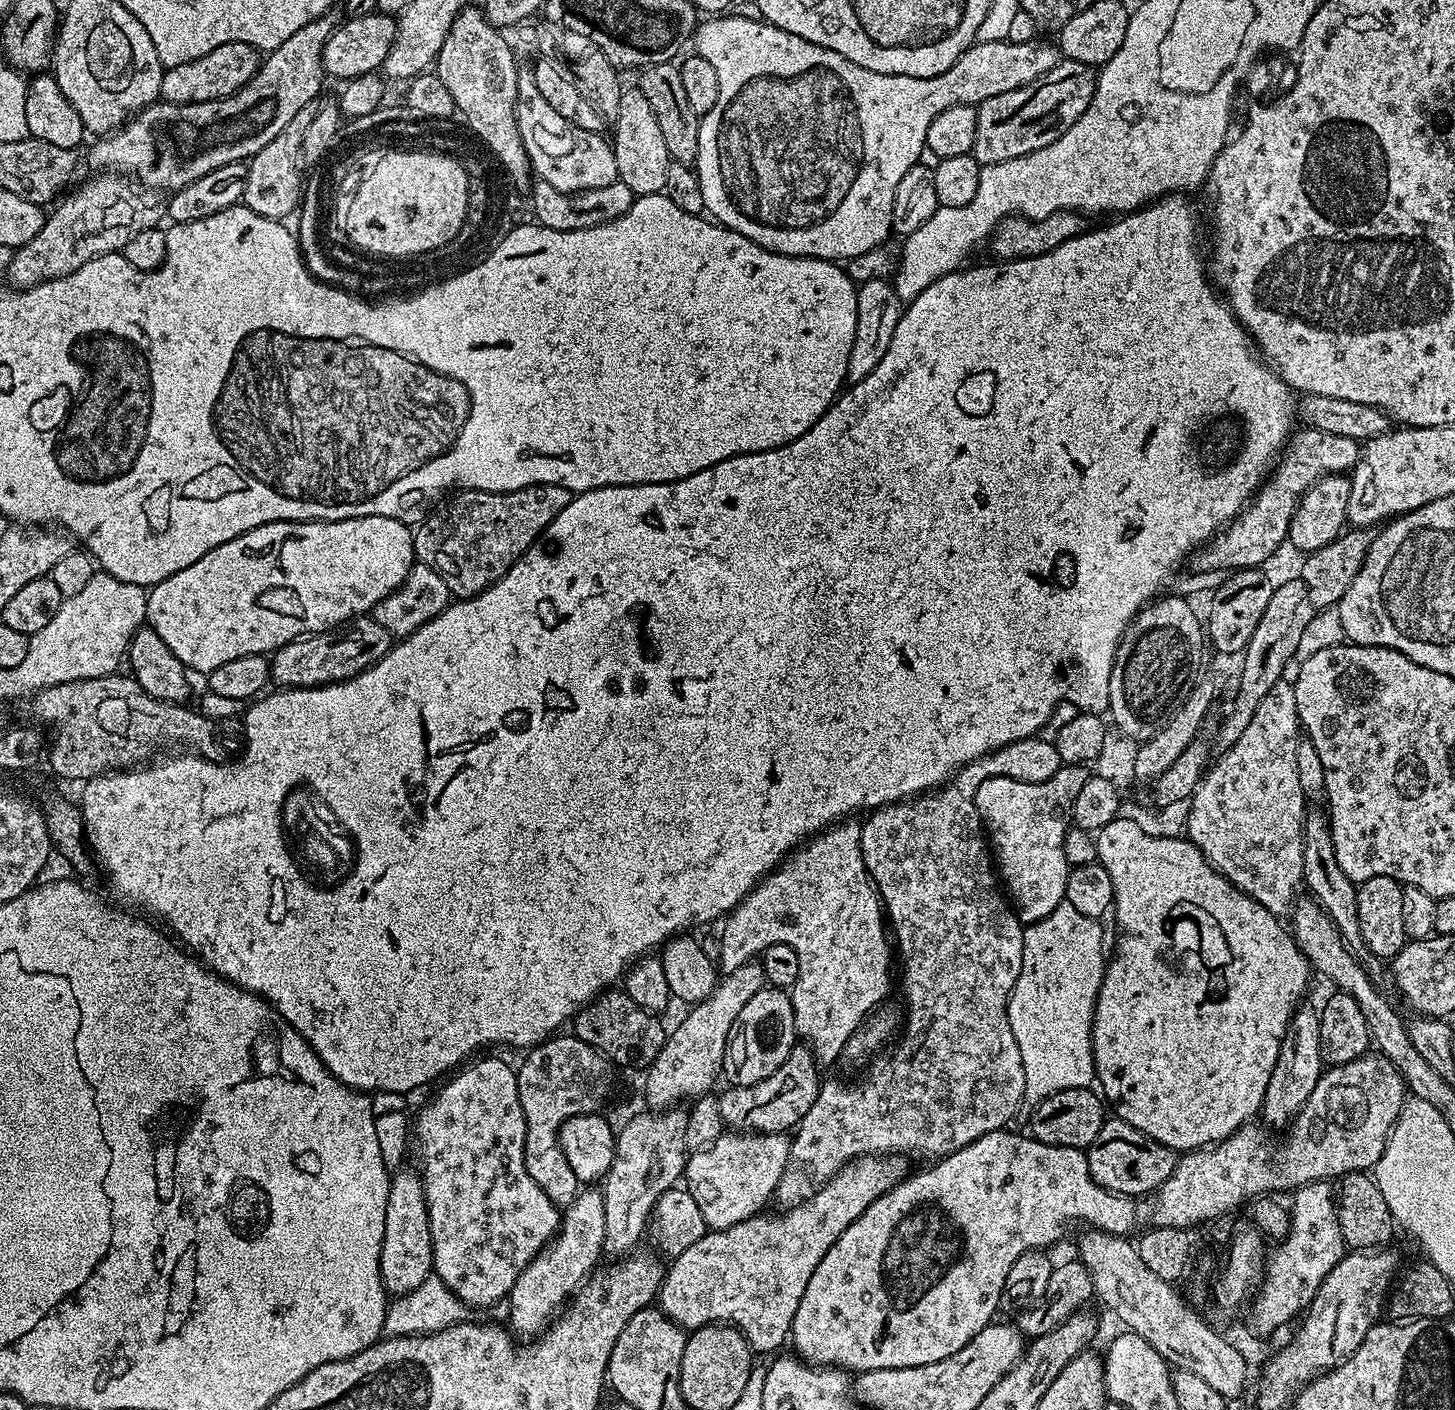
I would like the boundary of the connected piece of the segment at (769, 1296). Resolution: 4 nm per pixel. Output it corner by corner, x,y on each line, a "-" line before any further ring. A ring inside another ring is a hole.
873,1154
870,1156
860,1156
857,1160
853,1160
852,1163
847,1164
839,1174
830,1177
830,1179
827,1180
811,1198
804,1200
801,1204
785,1207
783,1210
780,1210
784,1212
778,1213
777,1216
761,1214
759,1216
752,1216
746,1222
738,1222
738,1226
730,1226
724,1232
709,1230
702,1238
698,1238
698,1242
694,1242
694,1246
682,1250
682,1254
675,1256
671,1263
667,1265
664,1281
660,1287
660,1294
658,1297
658,1307
660,1311
666,1313
674,1323
679,1324
680,1327
685,1330
701,1328
702,1326
706,1326
713,1322
730,1324
745,1336
749,1346
752,1347
753,1353
779,1353
781,1349
783,1349
780,1347
782,1347
783,1344
786,1344
786,1341
791,1337
794,1314
798,1311
798,1302
802,1302
802,1294
806,1294
806,1282
810,1282
810,1274
814,1274
814,1270
818,1266
818,1262
822,1262
826,1250
830,1250
830,1246
834,1246
836,1239
841,1236
841,1234
843,1234
843,1232
846,1231
846,1229
850,1227
850,1225
854,1223
868,1207
870,1207
870,1205
872,1205
882,1194
889,1192
895,1184
899,1184
901,1180
909,1175
910,1169
908,1169
908,1164
904,1160
907,1159
900,1154

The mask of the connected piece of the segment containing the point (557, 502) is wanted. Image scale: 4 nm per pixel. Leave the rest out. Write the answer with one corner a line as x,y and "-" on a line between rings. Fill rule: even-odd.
531,484
513,492
461,491
419,521
412,538
415,559
438,570
453,597
474,597
508,573
572,497
573,493
553,484

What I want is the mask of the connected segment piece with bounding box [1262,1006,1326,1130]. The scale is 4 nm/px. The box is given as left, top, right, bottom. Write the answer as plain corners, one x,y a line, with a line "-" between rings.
1301,1006
1292,1013
1292,1021
1288,1024
1286,1034
1280,1039
1278,1062
1270,1074
1270,1086
1266,1086
1264,1095
1263,1123
1273,1124
1280,1130
1287,1129
1310,1098
1310,1094
1314,1094
1314,1086
1318,1086
1318,1078
1325,1068
1320,1053
1320,1012

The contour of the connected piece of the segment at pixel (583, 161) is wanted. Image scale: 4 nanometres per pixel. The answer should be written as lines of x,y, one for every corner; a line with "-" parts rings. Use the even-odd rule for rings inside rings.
530,70
521,71
518,78
516,121
518,122
518,130
522,134
522,142
528,155
528,161
532,164
533,173
539,179
550,182
550,186
554,186
554,190
585,192
586,190
594,190
598,186
610,186
618,178
614,154
610,151
609,141
599,132
582,130
582,126
574,126
574,122
566,122
566,118
562,118
562,114
555,112
550,107
550,102
546,102
546,98
542,98
538,86
534,86
534,74

